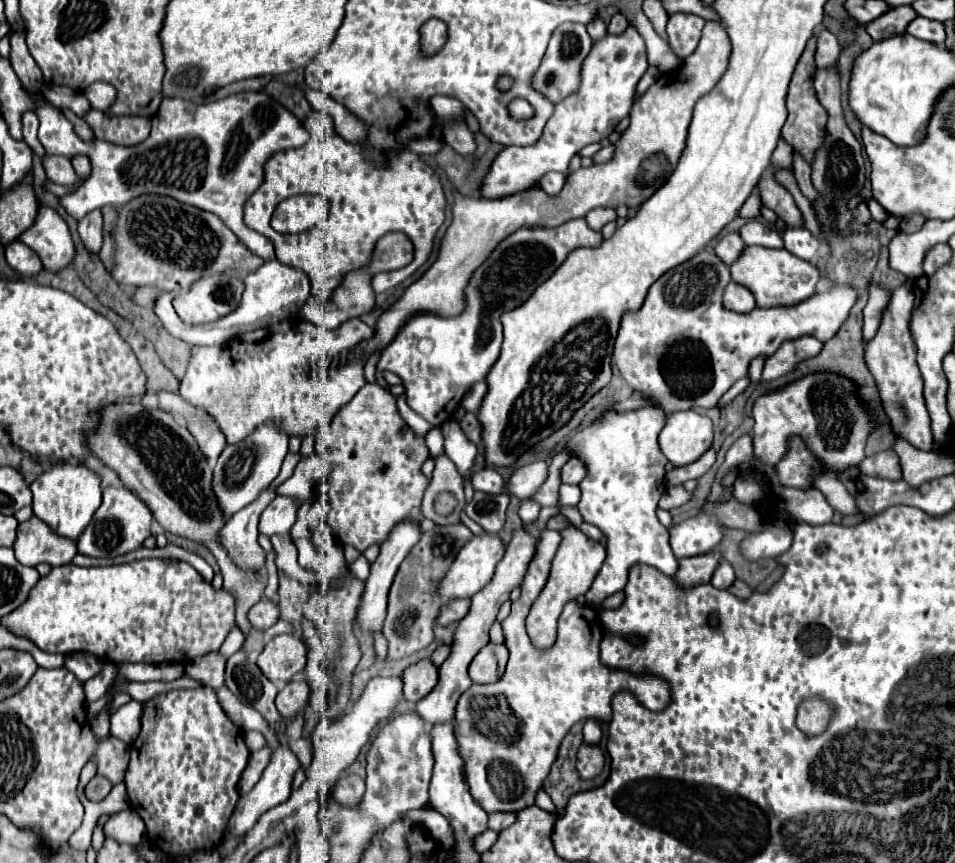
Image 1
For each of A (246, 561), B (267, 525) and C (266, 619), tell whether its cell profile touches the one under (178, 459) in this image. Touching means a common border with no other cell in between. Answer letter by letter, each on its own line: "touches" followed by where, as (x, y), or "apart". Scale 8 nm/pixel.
A: touches (230, 554)
B: apart
C: touches (249, 611)

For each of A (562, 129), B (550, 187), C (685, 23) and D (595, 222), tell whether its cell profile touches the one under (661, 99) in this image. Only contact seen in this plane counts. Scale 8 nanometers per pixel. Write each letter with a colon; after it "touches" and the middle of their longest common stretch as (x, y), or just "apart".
A: touches (511, 193)
B: touches (555, 193)
C: touches (697, 43)
D: touches (600, 207)

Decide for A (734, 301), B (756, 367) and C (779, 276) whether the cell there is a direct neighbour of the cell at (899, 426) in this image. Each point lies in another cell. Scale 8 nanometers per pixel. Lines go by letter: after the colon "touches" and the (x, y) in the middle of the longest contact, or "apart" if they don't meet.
A: apart
B: apart
C: apart

